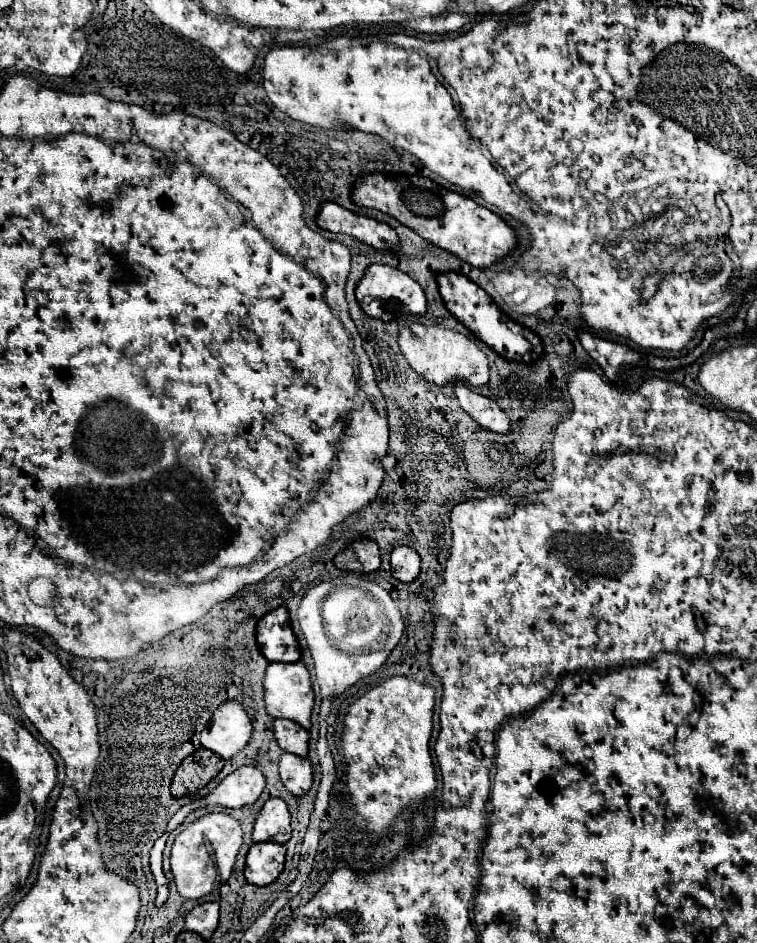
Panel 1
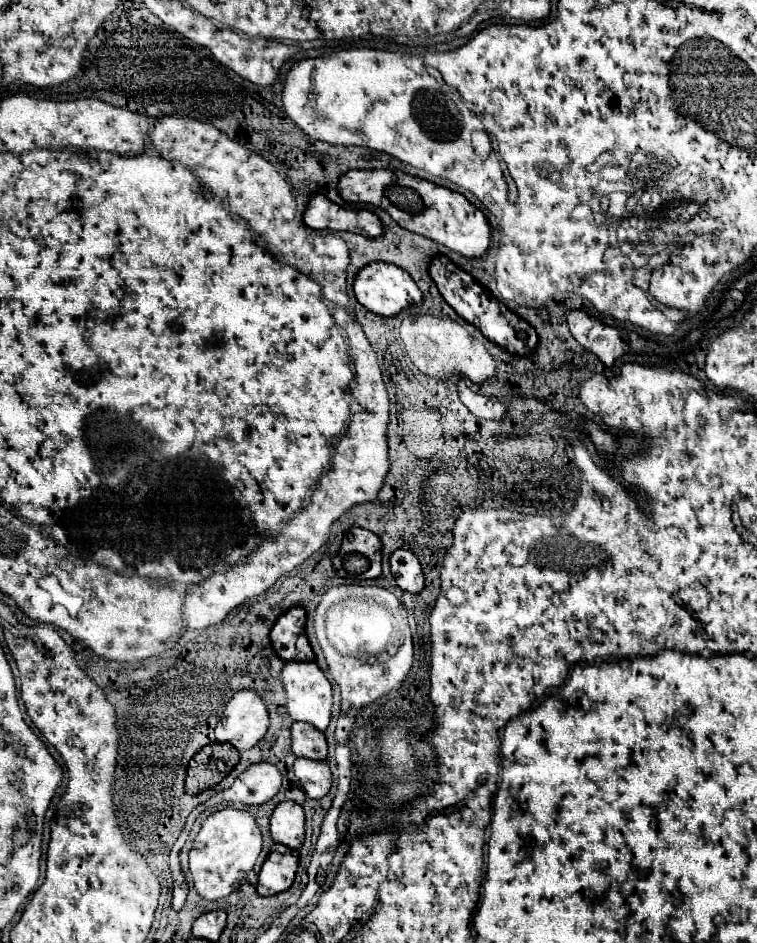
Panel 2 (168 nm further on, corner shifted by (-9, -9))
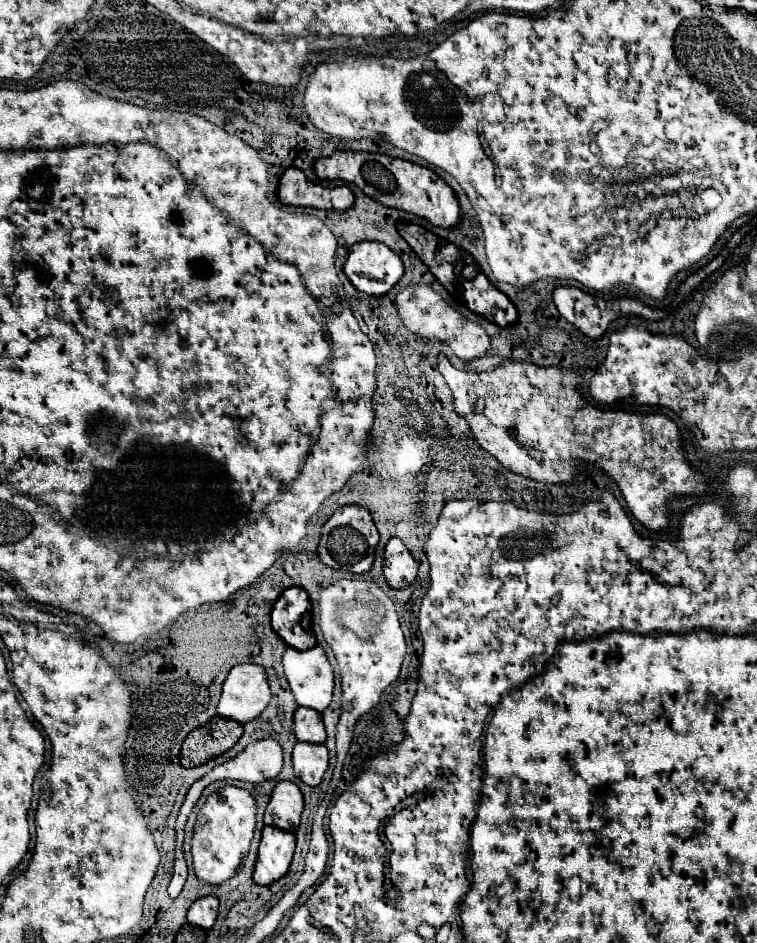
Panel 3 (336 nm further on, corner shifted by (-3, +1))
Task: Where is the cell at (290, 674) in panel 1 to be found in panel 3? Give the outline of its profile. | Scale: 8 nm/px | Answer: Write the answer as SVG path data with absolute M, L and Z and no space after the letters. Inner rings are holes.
M320 646L304 652L288 648L282 656L282 662L284 674L298 706L324 712L332 700L334 688L332 666L328 664L324 650Z

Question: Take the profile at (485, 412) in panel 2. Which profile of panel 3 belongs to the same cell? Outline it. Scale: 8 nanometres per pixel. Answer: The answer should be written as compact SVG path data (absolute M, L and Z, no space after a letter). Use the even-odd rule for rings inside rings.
M444 354L438 356L438 370L454 394L456 412L468 420L478 444L488 450L502 466L516 474L548 484L566 484L572 482L574 474L582 468L582 462L596 464L614 478L624 494L629 511L650 530L664 530L668 526L668 500L684 494L700 496L708 492L706 478L686 464L678 428L670 418L662 414L636 414L624 410L616 412L594 406L578 394L578 384L582 382L578 372L540 368L528 362L504 362L500 368L488 372L458 370L448 362ZM622 462L637 467L627 468L622 466ZM632 470L636 475L629 477Z

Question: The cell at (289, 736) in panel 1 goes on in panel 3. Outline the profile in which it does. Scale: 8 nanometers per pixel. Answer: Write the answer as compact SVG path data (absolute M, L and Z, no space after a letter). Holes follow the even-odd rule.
M296 708L294 712L294 734L298 742L310 744L324 744L326 732L320 712L310 708Z

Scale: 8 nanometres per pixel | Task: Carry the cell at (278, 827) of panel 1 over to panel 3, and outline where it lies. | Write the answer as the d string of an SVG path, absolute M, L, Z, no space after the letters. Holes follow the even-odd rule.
M278 782L266 808L264 824L276 826L284 832L294 832L300 824L302 806L304 800L300 788L292 782Z

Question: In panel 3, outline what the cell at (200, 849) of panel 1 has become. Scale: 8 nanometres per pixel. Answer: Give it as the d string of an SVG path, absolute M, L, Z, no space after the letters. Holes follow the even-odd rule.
M224 786L208 796L206 804L196 816L192 836L192 866L200 880L208 884L222 884L230 880L242 860L246 858L256 824L256 802L248 790Z

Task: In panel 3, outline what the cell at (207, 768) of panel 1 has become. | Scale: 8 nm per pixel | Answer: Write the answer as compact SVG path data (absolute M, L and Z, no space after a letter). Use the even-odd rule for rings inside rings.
M212 718L208 724L192 730L184 744L180 754L180 764L184 768L196 768L212 758L224 754L230 750L238 738L242 736L244 728L236 726L236 722L224 722L224 718Z

